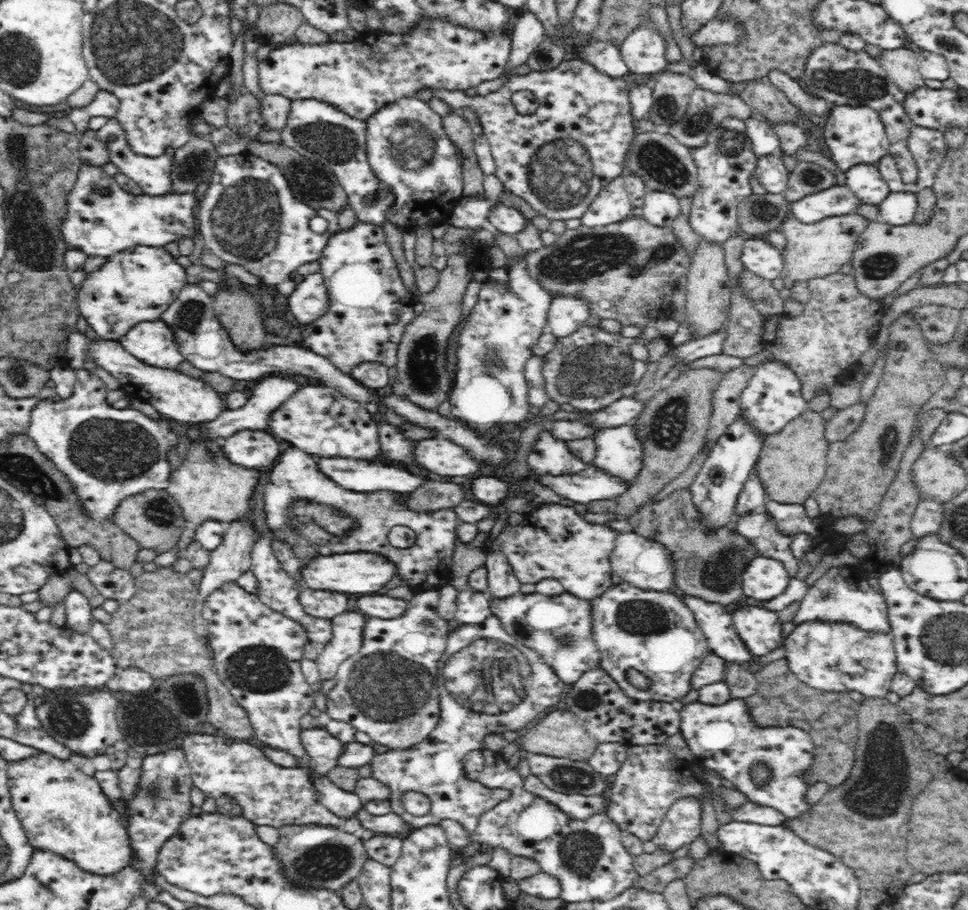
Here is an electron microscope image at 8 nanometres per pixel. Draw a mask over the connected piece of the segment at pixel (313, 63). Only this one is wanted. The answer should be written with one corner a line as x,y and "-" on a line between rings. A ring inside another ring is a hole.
518,12
515,13
513,21
509,25
506,25
506,28
504,28
504,30
498,30
498,32
485,32
485,30
476,30
474,28
467,28
467,26
462,26
460,24
453,24
453,22
451,22
449,19
431,18
431,16
424,16
424,18
420,18
420,20
418,20
418,22
416,22
416,24
414,24
414,26
410,26
410,28
408,28
408,30
405,30
405,32
402,32
402,34
392,34
392,33
388,33
387,31
383,31
383,30
382,31
381,30
369,30
369,31
359,35
352,42
332,42
329,40
328,42
323,42
320,44
303,44
302,42
291,41
288,44
284,44
283,46
278,47
275,50
272,50
272,52
270,52
270,54
267,56
267,58
263,62
259,63
258,73
259,73
259,78
260,78
260,85
262,86
262,91
264,91
265,94
268,94
268,93
280,94
280,95
286,96
292,100
308,100
308,99
321,100
321,101
330,103
332,105
336,105
336,107
338,107
339,109
342,109
342,111
344,111
344,112
347,112
348,115
350,115
350,116
355,116
355,117
358,117
358,119
360,119
360,120
366,121
366,120
368,120
368,118
370,118
370,116
376,115
376,112
379,112
380,108
384,108
384,106
386,106
386,104
392,104
392,102
396,102
396,100
400,100
400,98
410,98
410,96
415,97
416,95
418,95
418,92
420,92
420,91
424,91
424,90
428,90
428,91
448,90
450,92
465,91
465,90
468,90
468,88
476,88
476,86
478,86
479,84
482,84
482,82
496,80
497,78
504,76
505,75
505,64
507,63
508,55
511,53
511,41
513,40
512,32
514,30
514,24
516,24
516,22
518,22
518,20
515,18
516,14
518,14

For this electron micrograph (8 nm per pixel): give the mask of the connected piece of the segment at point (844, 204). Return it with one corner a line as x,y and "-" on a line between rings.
834,185
820,192
809,194
790,204
790,215
806,224
823,218
855,213
862,201
848,185

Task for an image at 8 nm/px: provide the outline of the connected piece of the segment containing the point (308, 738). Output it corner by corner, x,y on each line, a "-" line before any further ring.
325,728
302,730
300,735
306,751
310,753
312,767
317,773
326,775
339,766
339,756
346,750
346,743

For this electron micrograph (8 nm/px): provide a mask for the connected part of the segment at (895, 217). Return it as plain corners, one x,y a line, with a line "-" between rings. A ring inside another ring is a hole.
892,192
879,205
878,220
892,226
913,222
918,210
918,195
913,192

